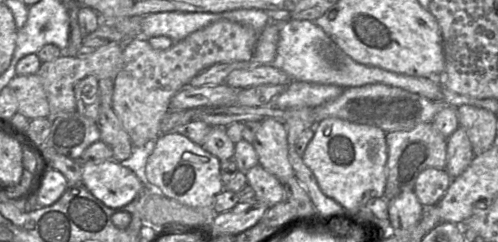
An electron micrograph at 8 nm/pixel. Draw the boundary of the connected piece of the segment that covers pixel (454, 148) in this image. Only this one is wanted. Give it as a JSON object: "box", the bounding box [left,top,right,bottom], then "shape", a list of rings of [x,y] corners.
{"box":[445,126,474,179],"shape":[[[459,126],[447,139],[445,171],[454,179],[466,170],[473,157],[474,152],[468,135]]]}

